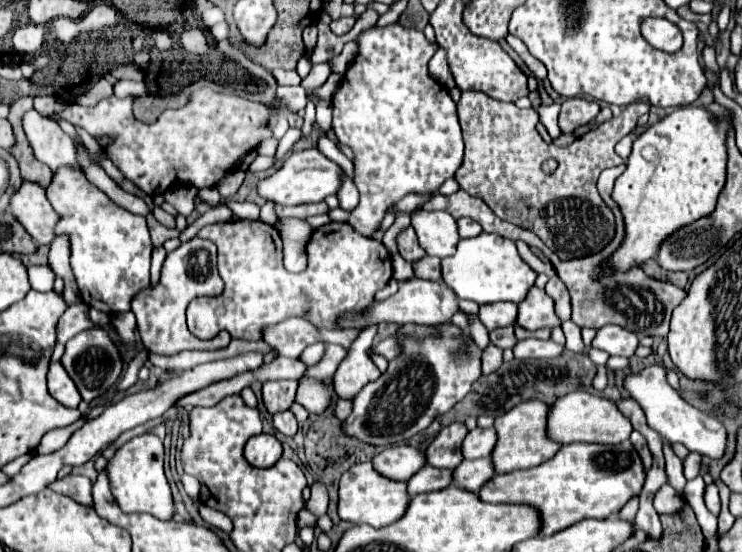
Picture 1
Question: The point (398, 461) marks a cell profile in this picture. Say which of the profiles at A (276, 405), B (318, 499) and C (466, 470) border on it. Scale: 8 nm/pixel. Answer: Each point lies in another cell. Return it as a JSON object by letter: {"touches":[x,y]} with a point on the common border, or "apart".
{"A":"apart","B":"apart","C":"apart"}

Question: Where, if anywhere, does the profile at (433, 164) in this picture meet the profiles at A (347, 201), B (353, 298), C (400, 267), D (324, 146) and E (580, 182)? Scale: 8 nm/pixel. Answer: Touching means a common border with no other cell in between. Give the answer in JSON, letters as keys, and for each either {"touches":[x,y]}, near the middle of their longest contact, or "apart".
{"A":{"touches":[359,194]},"B":{"touches":[357,231]},"C":"apart","D":{"touches":[354,170]},"E":{"touches":[462,138]}}

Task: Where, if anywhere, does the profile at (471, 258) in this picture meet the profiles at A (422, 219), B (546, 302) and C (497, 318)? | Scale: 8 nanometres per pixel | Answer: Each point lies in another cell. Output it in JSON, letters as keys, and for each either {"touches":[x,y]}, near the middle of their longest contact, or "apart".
{"A":{"touches":[454,252]},"B":{"touches":[526,296]},"C":{"touches":[500,301]}}

